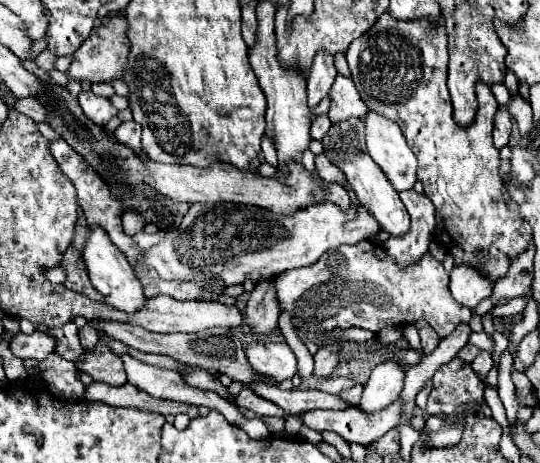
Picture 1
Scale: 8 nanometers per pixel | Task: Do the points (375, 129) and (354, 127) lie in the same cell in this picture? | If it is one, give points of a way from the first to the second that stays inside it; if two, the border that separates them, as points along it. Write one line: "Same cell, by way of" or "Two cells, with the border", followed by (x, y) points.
Two cells, with the border (364, 118), (365, 140), (368, 153), (378, 164), (378, 167), (384, 171), (384, 175), (388, 177), (388, 181), (390, 181), (392, 187), (399, 194)

